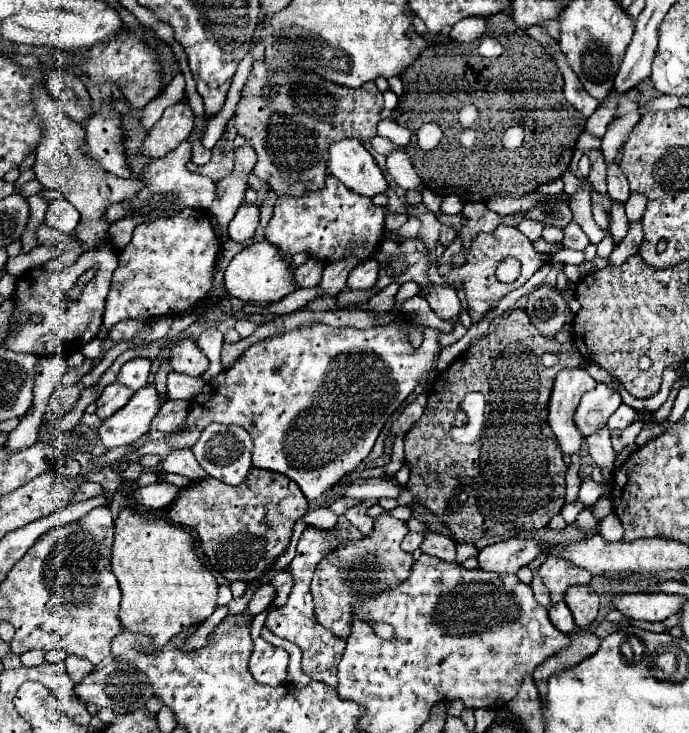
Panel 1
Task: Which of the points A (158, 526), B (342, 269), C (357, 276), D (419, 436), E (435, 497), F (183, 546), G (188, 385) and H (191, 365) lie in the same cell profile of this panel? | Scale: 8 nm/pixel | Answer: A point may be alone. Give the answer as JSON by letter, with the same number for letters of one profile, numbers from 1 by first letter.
{"A":1,"B":2,"C":3,"D":4,"E":4,"F":1,"G":5,"H":6}

